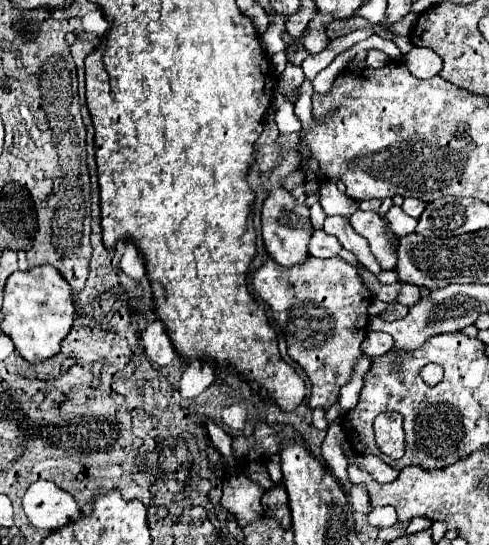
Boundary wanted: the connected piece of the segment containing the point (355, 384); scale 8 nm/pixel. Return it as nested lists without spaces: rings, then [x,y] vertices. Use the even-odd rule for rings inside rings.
[[[363,355],[363,359],[359,359],[359,365],[355,367],[355,375],[351,377],[351,381],[341,387],[341,395],[339,395],[341,417],[347,415],[357,405],[357,399],[359,399],[359,393],[363,387],[363,377],[369,367],[371,367],[371,359],[367,355]]]

